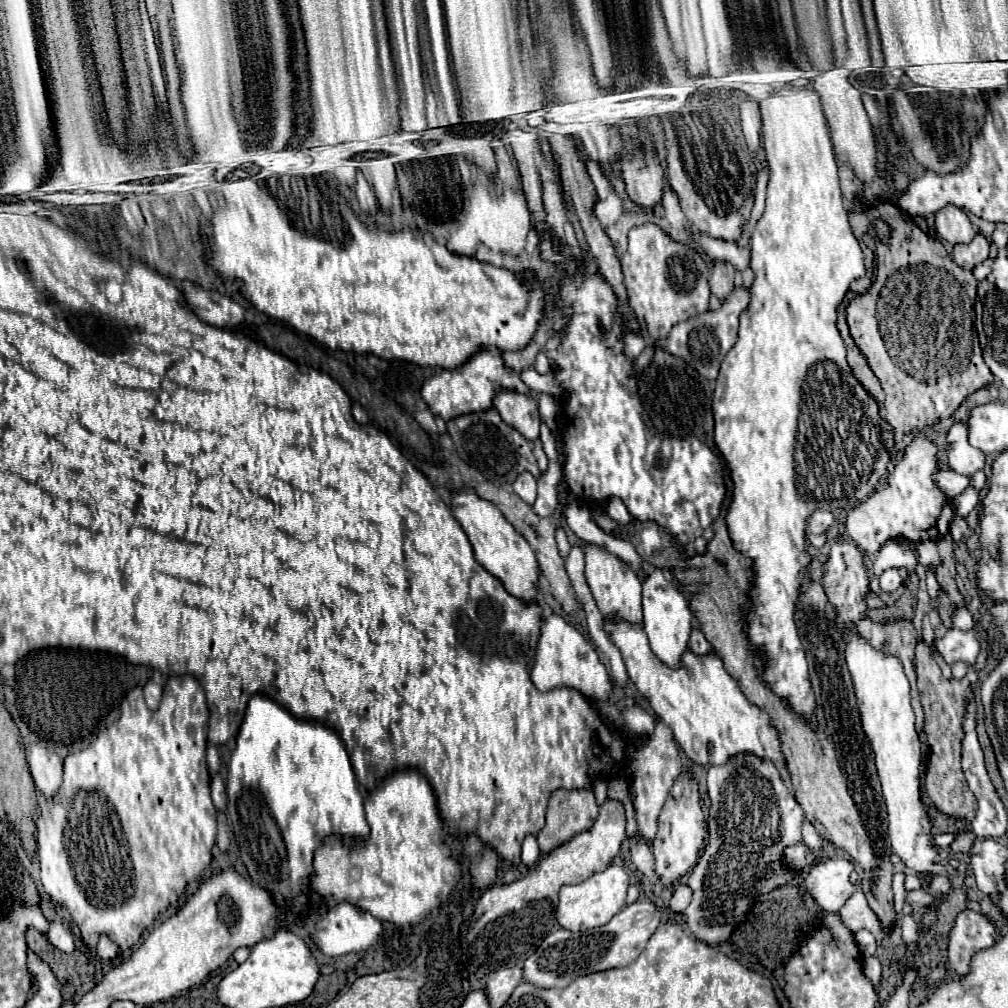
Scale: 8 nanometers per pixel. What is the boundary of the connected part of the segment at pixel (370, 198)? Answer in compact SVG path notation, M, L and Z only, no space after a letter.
M357 172L357 178L355 178L355 180L357 180L357 182L355 182L355 196L357 196L357 200L359 200L361 210L365 210L365 212L377 210L377 198L375 198L373 190L369 188L367 180L363 178L363 174Z

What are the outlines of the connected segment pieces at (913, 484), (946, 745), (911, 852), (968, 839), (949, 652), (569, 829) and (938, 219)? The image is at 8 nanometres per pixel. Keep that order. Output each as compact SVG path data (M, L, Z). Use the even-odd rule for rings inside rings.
M919 434L907 448L901 464L895 466L887 484L871 498L849 510L845 520L845 534L857 544L857 548L863 548L863 552L867 554L875 554L887 540L895 536L903 536L913 542L923 542L929 538L937 538L929 536L929 530L937 524L939 516L947 516L947 520L951 522L953 502L935 486L931 478L931 474L937 470L935 454L937 446L925 434Z
M983 644L981 656L975 666L969 668L967 676L963 680L941 680L937 674L935 660L929 662L929 652L917 652L915 664L917 664L917 688L921 696L921 704L925 710L925 734L927 742L931 746L931 756L927 762L927 772L925 772L925 792L929 800L935 804L935 808L951 818L963 818L967 824L971 824L975 812L977 812L977 800L973 792L967 788L963 770L961 770L961 738L963 738L963 728L961 720L965 716L965 694L977 688L979 680L979 670L985 666L987 660L987 644ZM929 664L933 664L935 676L929 674Z
M847 634L847 666L853 678L855 696L859 700L863 730L873 742L877 774L881 778L883 796L889 814L889 838L893 852L921 876L931 876L929 894L939 898L949 892L947 870L937 864L937 848L929 846L931 842L931 824L927 810L919 794L919 768L921 768L921 750L919 736L915 732L915 714L909 702L909 682L903 672L901 662L895 656L885 656L875 650L869 642L855 634Z
M959 832L957 838L949 844L949 850L953 854L967 854L969 848L971 848L971 844L973 844L973 840L975 840L973 832Z
M949 628L943 638L933 640L933 646L949 666L959 660L971 666L979 654L979 636L975 630L961 632L957 628Z
M591 790L553 792L547 806L547 824L537 834L543 854L571 840L575 834L589 830L599 814L599 806Z
M945 206L935 214L935 228L937 234L951 244L967 244L977 234L967 212L957 206Z

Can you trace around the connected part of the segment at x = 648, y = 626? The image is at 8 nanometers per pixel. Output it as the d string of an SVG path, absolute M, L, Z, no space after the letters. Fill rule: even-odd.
M659 568L651 570L643 580L643 630L649 636L649 646L655 656L671 668L681 666L681 654L687 650L693 620L693 614L687 606L687 598L677 586L677 580L673 580Z

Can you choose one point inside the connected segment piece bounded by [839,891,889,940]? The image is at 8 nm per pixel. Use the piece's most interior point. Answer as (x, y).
(855, 914)

